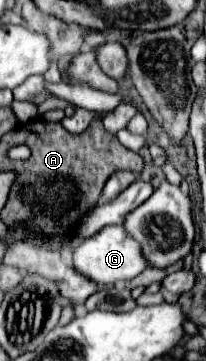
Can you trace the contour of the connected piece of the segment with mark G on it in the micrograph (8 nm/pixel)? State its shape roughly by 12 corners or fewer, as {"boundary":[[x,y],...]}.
{"boundary":[[107,226],[73,252],[73,268],[95,284],[147,268],[139,242]]}

